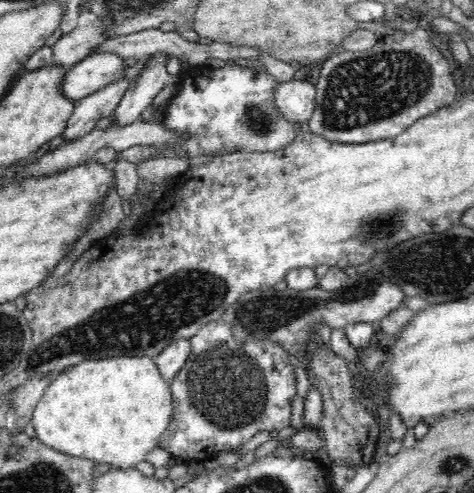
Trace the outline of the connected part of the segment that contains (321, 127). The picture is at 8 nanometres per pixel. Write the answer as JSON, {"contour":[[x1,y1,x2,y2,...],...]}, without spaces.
{"contour":[[423,23,412,32,398,29,379,38,370,50,350,52,338,49,326,57,318,65,315,107,308,120,308,131,336,143,372,143,396,138,422,116,430,116,431,112,452,104,458,96,455,71,447,55,432,45,429,34,430,30]]}

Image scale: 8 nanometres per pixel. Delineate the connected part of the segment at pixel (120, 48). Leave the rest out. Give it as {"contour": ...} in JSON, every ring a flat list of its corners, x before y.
{"contour":[[150,28,148,30,141,30,133,32,132,34,124,34,106,39,102,44,99,44,93,52,98,54,100,54,100,52,111,52,126,60,132,58,144,59,148,56,154,56,154,54,169,54,169,56,185,60,190,66,201,66,204,65,204,62,206,62,208,58,220,58,220,60,224,61,235,60,240,63,258,60,258,52,260,52,260,50,252,46,234,46,217,42,211,44,194,43,183,38,176,30,164,32,159,28]]}

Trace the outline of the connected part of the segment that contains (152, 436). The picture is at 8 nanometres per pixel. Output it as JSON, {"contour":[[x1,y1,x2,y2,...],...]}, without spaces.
{"contour":[[145,356,85,360,65,368,36,404,31,423,42,444,70,456,111,464,120,469,135,467,146,460,146,455,157,447,160,436,171,423,173,411,172,393,167,380,164,380,155,359]]}

